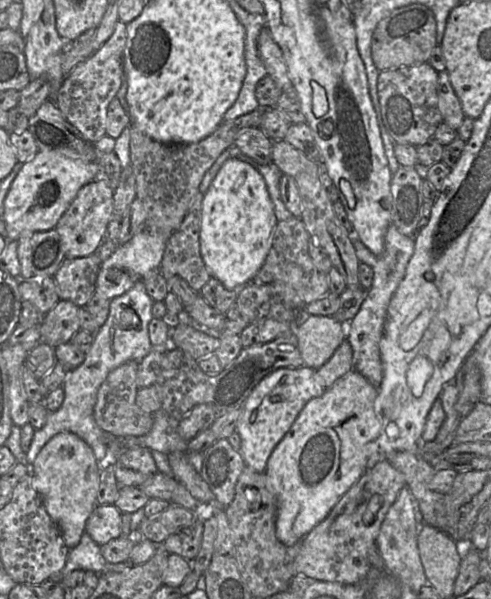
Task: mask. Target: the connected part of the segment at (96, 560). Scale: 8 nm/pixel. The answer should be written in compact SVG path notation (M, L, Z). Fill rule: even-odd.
M84 532L79 544L68 551L63 569L52 575L48 580L61 583L74 570L91 570L100 574L102 572L122 572L132 565L129 561L121 563L106 562L101 554L100 546L93 541L88 533Z

